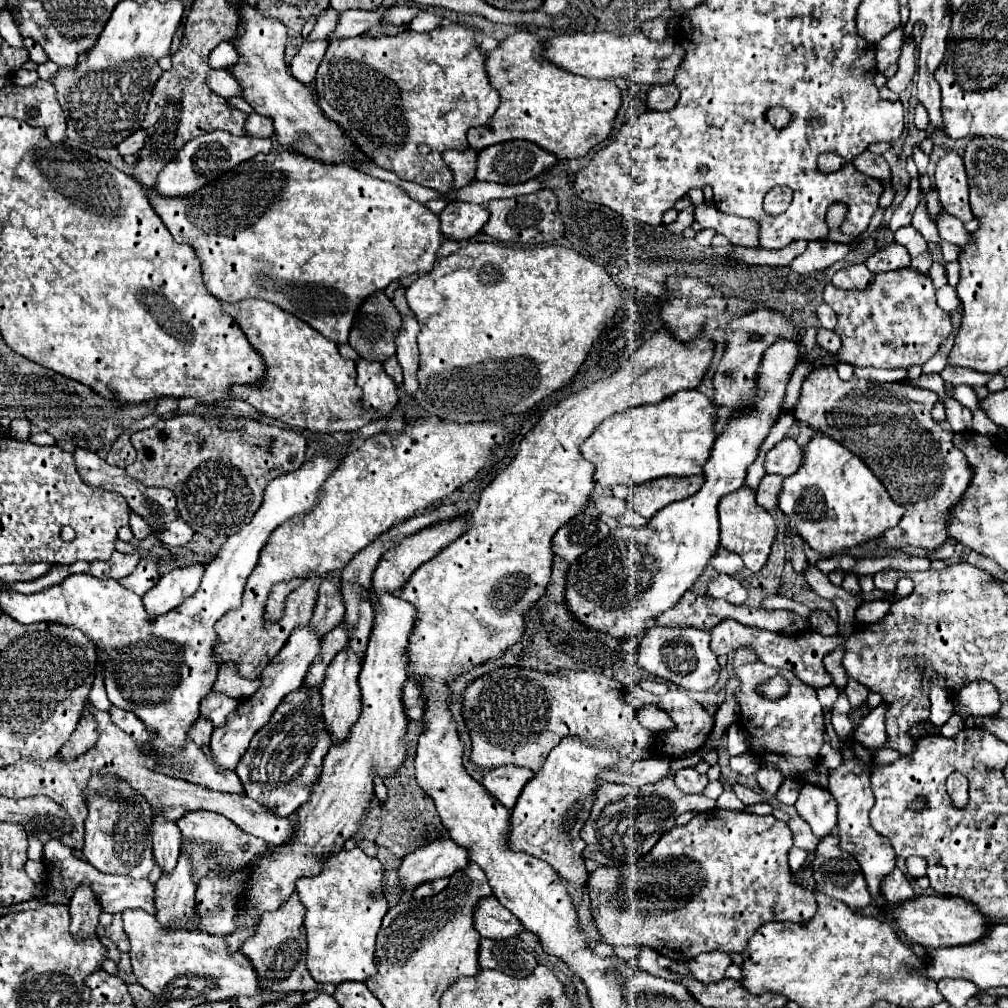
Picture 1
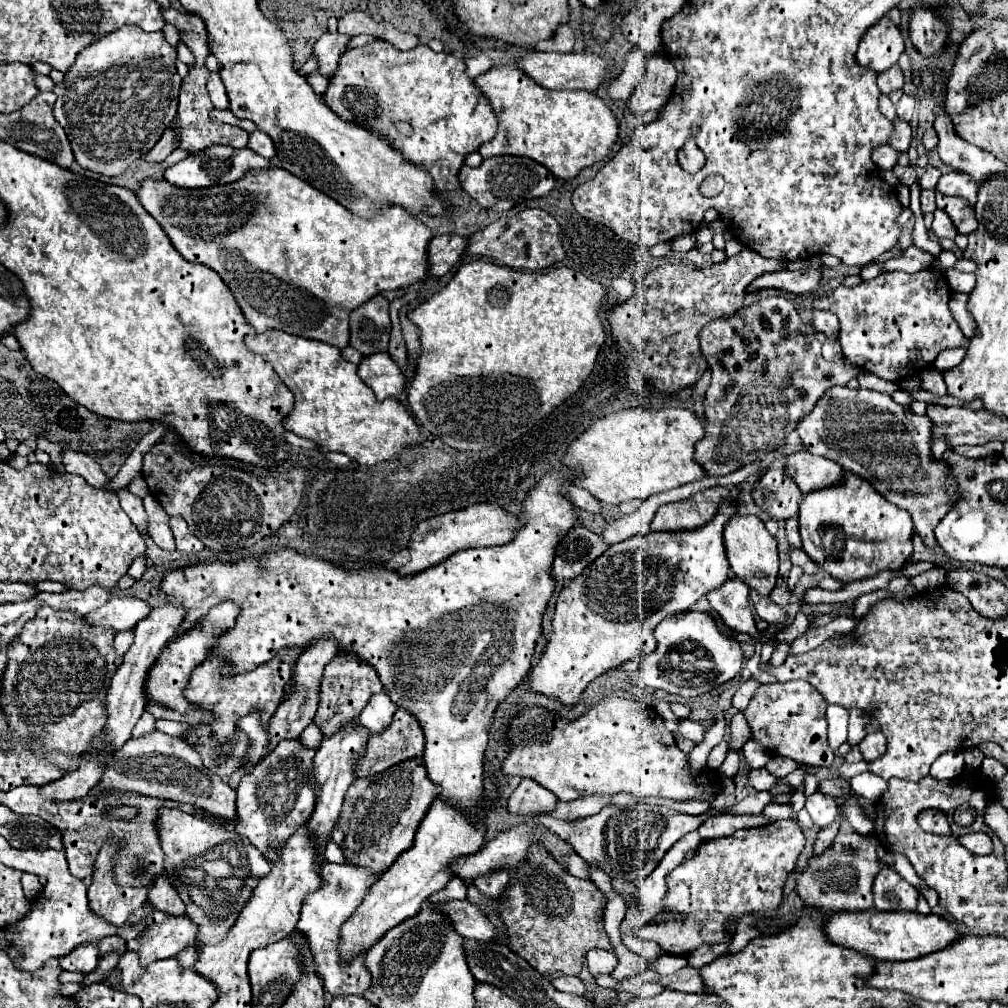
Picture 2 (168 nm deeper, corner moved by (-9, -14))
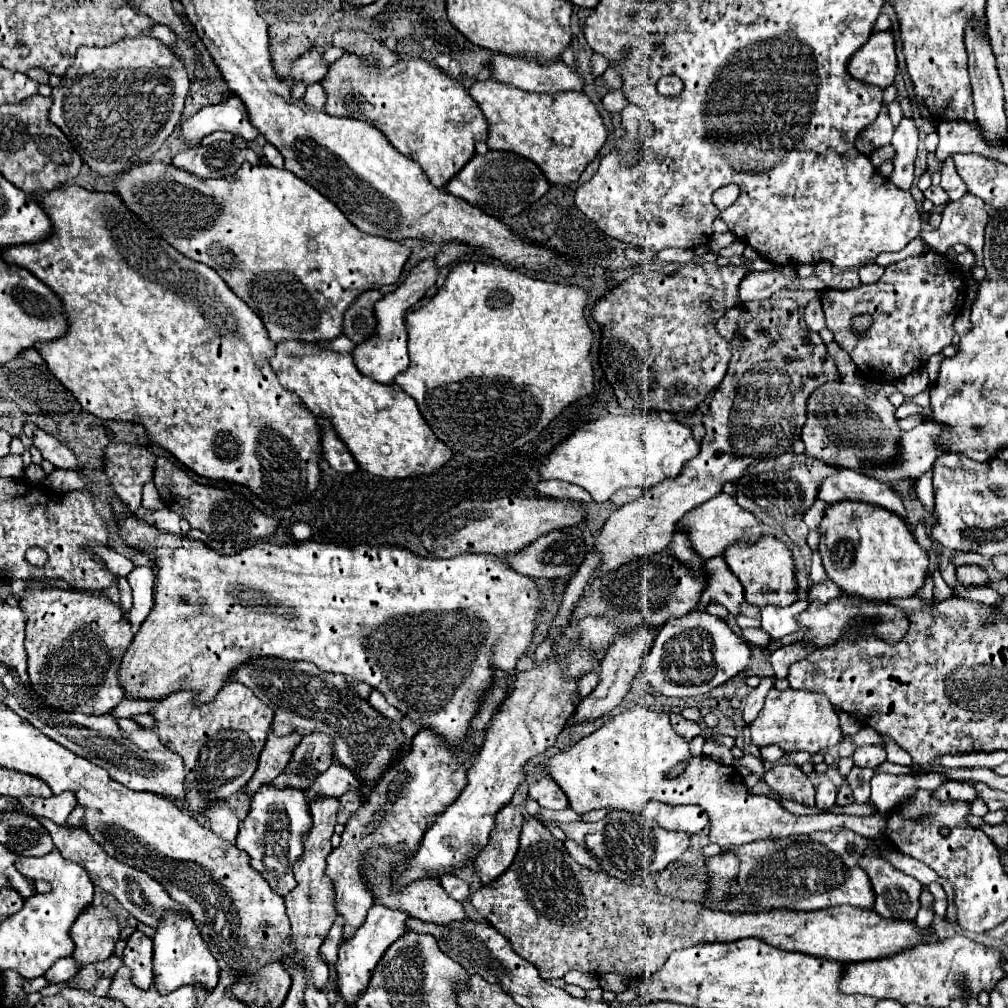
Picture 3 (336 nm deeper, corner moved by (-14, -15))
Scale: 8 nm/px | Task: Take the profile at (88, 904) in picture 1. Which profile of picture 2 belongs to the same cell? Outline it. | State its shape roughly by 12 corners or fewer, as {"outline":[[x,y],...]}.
{"outline":[[98,943],[60,959],[64,971],[90,973],[98,965]]}

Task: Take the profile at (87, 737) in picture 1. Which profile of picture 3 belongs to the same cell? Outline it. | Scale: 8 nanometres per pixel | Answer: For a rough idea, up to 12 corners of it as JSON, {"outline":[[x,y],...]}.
{"outline":[[75,792],[51,798],[23,796],[23,810],[65,824],[77,804]]}

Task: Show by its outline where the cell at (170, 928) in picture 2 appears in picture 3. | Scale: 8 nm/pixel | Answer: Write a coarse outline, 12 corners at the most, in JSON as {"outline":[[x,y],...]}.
{"outline":[[135,930],[125,946],[123,964],[133,984],[153,984],[151,938]]}

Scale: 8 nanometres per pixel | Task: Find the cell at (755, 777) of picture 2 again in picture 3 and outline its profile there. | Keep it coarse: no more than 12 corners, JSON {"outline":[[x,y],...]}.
{"outline":[[775,764],[763,780],[787,800],[815,804],[815,786],[799,766]]}

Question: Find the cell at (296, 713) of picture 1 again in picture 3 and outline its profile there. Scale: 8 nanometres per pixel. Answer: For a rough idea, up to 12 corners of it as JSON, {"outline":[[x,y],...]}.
{"outline":[[263,784],[237,846],[279,896],[295,888],[311,810]]}

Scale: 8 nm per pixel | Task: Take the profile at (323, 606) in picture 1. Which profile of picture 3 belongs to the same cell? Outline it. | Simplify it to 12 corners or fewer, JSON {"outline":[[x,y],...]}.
{"outline":[[299,732],[269,734],[259,768],[247,784],[253,794],[275,780],[301,742]]}

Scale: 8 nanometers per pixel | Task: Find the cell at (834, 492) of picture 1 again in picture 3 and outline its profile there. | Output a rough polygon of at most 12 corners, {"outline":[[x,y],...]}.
{"outline":[[827,506],[825,572],[847,594],[907,598],[927,550],[887,508]]}

